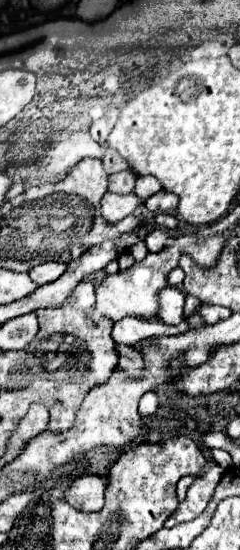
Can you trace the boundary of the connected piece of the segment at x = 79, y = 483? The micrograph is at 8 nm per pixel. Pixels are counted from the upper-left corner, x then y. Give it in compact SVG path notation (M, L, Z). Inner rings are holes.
M82 475L74 479L72 487L64 493L66 503L80 511L100 511L106 501L106 483L96 475Z

